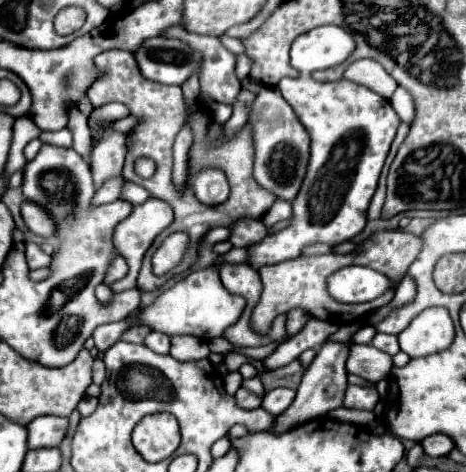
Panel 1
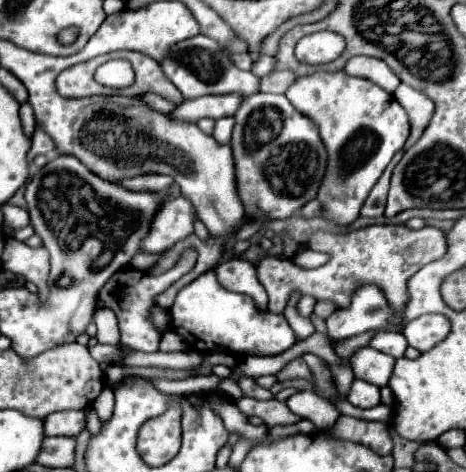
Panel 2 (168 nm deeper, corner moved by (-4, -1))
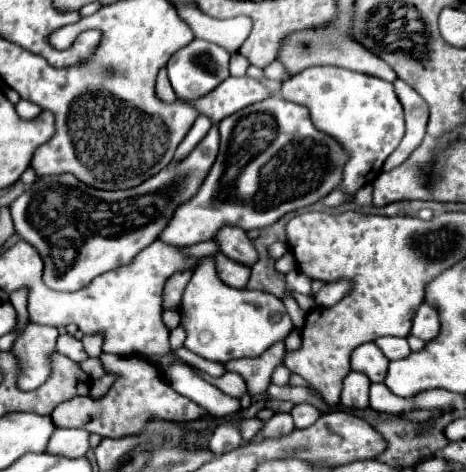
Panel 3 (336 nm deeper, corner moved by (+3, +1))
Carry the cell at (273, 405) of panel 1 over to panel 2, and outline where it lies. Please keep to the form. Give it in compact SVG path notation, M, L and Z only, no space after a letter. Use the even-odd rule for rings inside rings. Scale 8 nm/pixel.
M297 392L287 402L289 410L301 418L315 424L318 431L331 428L341 416L333 404L315 394L315 392Z

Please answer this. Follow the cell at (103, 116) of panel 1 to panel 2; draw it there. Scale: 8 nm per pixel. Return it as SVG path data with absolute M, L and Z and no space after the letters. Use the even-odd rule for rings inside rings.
M145 94L143 100L145 100L151 108L155 108L155 110L159 110L159 112L163 112L163 114L169 114L171 110L177 108L177 104L173 104L171 100L167 100L167 98L159 96L159 94Z

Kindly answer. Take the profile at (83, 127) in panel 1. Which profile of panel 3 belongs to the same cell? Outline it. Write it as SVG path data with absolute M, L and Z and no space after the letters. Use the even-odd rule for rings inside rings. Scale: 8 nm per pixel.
M200 115L195 120L184 140L178 146L172 164L183 160L206 136L212 125L213 123L208 117Z

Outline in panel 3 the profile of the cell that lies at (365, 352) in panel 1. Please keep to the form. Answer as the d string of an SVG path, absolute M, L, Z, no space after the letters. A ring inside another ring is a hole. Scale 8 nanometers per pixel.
M376 344L358 346L352 352L352 370L362 372L370 378L370 382L384 382L390 360L376 348Z

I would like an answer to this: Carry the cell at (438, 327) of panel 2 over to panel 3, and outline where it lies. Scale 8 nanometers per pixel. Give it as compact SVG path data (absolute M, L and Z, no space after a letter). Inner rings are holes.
M422 304L416 312L416 318L412 322L412 330L410 334L424 340L424 342L430 342L438 336L440 332L440 320L438 320L438 312L428 306L428 304Z

